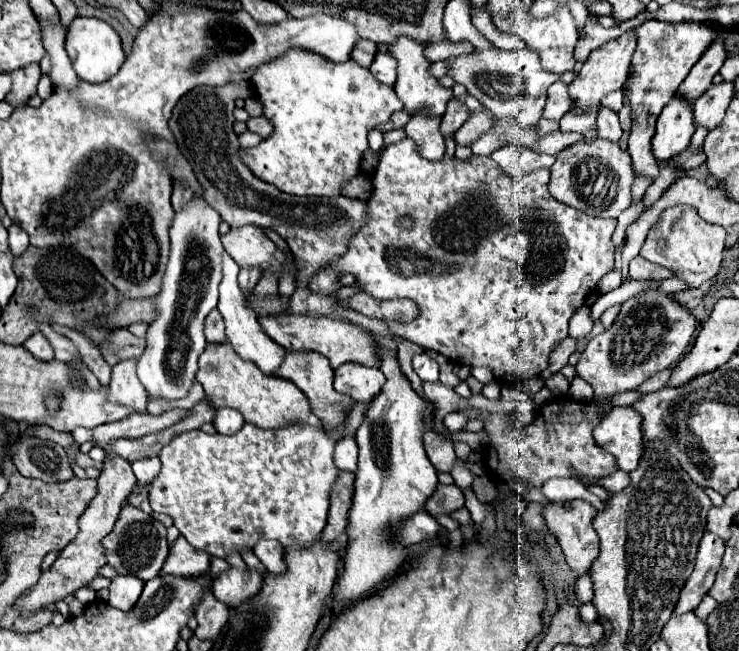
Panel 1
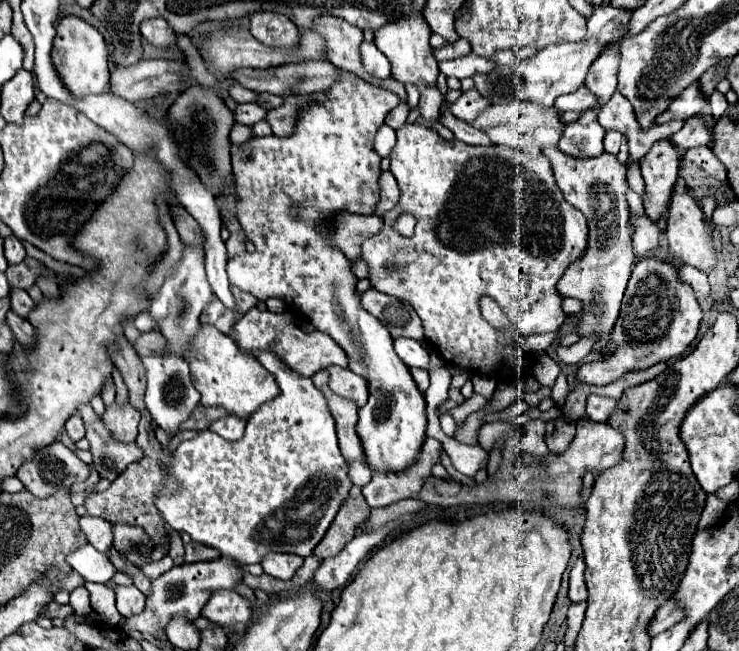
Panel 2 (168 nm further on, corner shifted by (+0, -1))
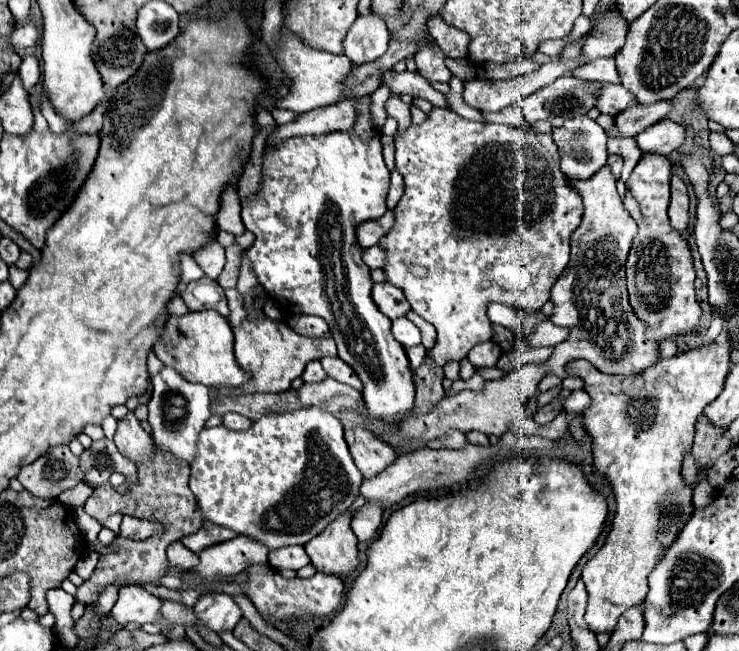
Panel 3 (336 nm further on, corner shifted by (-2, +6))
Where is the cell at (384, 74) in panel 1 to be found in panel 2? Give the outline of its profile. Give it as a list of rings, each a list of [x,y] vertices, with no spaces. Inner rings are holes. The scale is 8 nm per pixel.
[[[363,41],[361,45],[361,57],[363,57],[363,67],[367,73],[371,73],[377,79],[387,79],[391,77],[391,65],[387,57],[375,47],[375,43]]]

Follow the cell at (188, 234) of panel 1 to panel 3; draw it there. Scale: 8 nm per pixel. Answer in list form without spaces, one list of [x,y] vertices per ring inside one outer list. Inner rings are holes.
[[[163,368],[157,376],[153,376],[151,384],[153,384],[153,394],[147,404],[147,408],[149,408],[147,422],[151,426],[153,442],[159,446],[159,450],[171,452],[175,458],[191,464],[197,454],[199,432],[205,428],[205,422],[211,416],[209,388],[205,388],[201,384],[187,382],[173,368]]]

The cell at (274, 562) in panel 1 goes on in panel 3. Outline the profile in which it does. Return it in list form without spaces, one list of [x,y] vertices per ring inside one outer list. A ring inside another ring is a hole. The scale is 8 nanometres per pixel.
[[[289,546],[289,548],[277,548],[273,552],[269,552],[269,564],[275,570],[299,570],[303,566],[309,564],[309,556],[305,554],[303,546]]]

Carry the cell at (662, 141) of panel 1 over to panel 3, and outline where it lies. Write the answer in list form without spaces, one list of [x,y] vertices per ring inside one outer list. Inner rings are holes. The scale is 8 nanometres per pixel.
[[[643,154],[635,170],[627,180],[627,192],[623,206],[637,222],[637,234],[633,238],[627,258],[627,290],[629,302],[635,314],[647,322],[647,336],[661,342],[663,338],[691,332],[701,316],[701,308],[695,298],[695,270],[691,248],[687,240],[669,224],[669,180],[671,162],[661,154]]]

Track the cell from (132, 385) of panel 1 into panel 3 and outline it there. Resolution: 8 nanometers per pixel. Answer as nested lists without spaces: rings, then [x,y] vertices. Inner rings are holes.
[[[129,412],[123,420],[119,420],[113,442],[119,448],[119,452],[125,458],[135,460],[135,464],[151,460],[155,456],[155,444],[151,440],[151,436],[141,428],[141,424],[133,412]]]

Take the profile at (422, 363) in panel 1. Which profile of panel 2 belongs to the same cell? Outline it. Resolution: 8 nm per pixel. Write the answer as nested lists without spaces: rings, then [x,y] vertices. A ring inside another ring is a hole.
[[[405,337],[395,339],[395,353],[407,367],[429,369],[429,353],[415,339],[405,339]]]

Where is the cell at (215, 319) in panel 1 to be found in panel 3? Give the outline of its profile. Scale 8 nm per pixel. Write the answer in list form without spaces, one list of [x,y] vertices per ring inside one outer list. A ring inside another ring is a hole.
[[[201,278],[195,282],[189,282],[187,288],[181,292],[181,298],[185,300],[189,310],[217,310],[221,316],[229,316],[227,298],[221,286],[215,280]]]

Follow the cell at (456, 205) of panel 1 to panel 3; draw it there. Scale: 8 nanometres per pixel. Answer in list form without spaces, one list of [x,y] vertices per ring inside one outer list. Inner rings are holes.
[[[433,108],[433,112],[427,116],[427,120],[419,126],[409,126],[409,130],[405,134],[397,134],[395,136],[395,168],[397,172],[403,176],[405,180],[405,194],[401,196],[399,204],[395,206],[395,224],[391,228],[389,234],[385,234],[379,240],[379,246],[385,248],[387,252],[387,264],[385,264],[385,274],[387,274],[387,282],[395,284],[397,288],[401,288],[405,292],[405,298],[409,300],[411,308],[425,318],[429,324],[435,326],[437,330],[437,342],[431,348],[431,352],[427,352],[427,358],[433,360],[439,368],[443,368],[447,362],[453,360],[463,360],[467,356],[467,352],[479,344],[479,342],[487,342],[491,340],[491,322],[487,318],[487,304],[489,302],[499,302],[499,304],[507,304],[519,310],[529,310],[529,312],[537,312],[541,310],[541,306],[549,300],[549,290],[551,286],[557,282],[557,278],[561,276],[561,272],[565,270],[567,262],[569,262],[569,242],[571,242],[571,234],[577,230],[577,226],[581,224],[583,218],[583,202],[581,196],[569,186],[567,178],[563,176],[557,160],[557,144],[553,144],[551,134],[537,134],[533,130],[523,132],[519,128],[511,128],[505,124],[481,124],[481,122],[473,122],[473,120],[465,120],[461,116],[457,116],[451,110],[443,110],[443,108]],[[413,266],[421,266],[425,268],[425,276],[415,276],[413,274]]]

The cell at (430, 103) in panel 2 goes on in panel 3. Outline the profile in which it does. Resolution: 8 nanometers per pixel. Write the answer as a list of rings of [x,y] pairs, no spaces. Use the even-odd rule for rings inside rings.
[[[435,42],[425,44],[415,54],[415,62],[417,62],[419,74],[423,78],[427,78],[429,82],[449,82],[451,72],[445,66],[445,54],[441,52],[441,48]]]

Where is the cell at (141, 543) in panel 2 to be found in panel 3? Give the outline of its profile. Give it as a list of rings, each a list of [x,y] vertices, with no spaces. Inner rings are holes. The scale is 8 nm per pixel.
[[[123,516],[121,522],[121,534],[123,538],[131,538],[131,540],[145,540],[153,534],[159,532],[159,524],[157,522],[149,522],[149,520],[139,520],[133,516]]]

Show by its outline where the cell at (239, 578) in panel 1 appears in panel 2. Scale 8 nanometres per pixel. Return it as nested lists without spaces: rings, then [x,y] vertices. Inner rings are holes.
[[[219,589],[209,597],[201,615],[221,627],[247,625],[251,621],[251,601],[235,589]]]

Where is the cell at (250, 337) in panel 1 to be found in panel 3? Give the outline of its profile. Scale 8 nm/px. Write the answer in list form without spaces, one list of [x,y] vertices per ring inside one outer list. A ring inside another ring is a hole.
[[[301,408],[301,410],[285,412],[285,414],[267,414],[261,420],[253,422],[253,426],[249,430],[245,430],[245,432],[233,432],[233,430],[229,430],[225,426],[205,428],[201,432],[201,436],[199,436],[199,452],[197,452],[197,458],[191,464],[189,488],[197,496],[197,504],[199,504],[201,512],[203,512],[203,518],[205,520],[211,520],[211,522],[215,522],[219,526],[227,526],[227,528],[231,528],[237,534],[255,538],[255,540],[263,542],[269,548],[283,548],[283,546],[291,546],[291,544],[301,544],[303,546],[311,538],[315,538],[319,532],[323,532],[339,514],[343,514],[355,502],[355,498],[359,496],[361,480],[363,480],[361,478],[361,472],[353,464],[353,458],[351,458],[349,448],[345,444],[341,422],[335,416],[331,416],[331,414],[327,414],[327,412],[319,410],[319,408]]]

